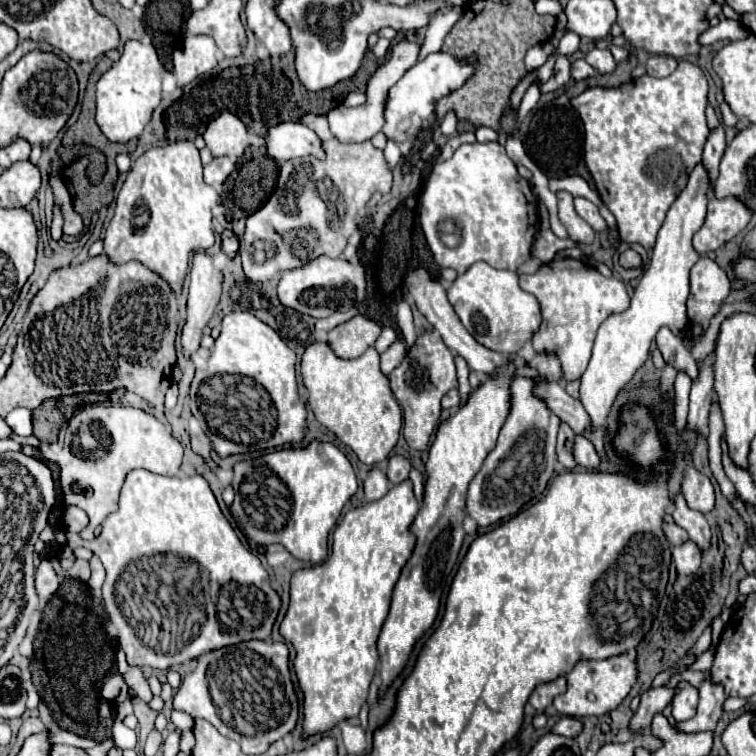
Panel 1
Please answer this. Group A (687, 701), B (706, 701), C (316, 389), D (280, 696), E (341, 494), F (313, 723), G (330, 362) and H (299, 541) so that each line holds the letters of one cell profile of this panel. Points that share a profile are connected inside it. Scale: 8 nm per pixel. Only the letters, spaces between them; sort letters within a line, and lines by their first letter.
A
B
C G
D
E H
F

